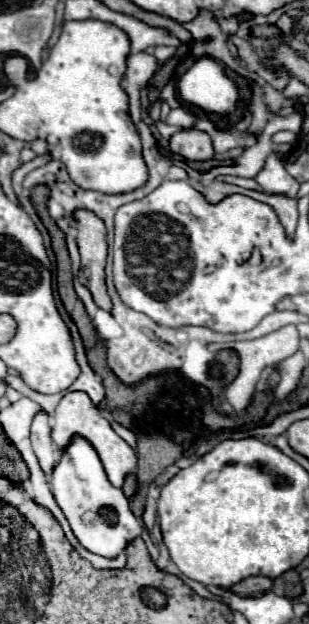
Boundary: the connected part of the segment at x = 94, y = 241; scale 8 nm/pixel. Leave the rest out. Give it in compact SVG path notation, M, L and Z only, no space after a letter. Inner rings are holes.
M89 210L75 212L77 222L77 244L81 252L81 270L79 280L93 294L93 300L99 308L111 310L111 298L105 286L105 264L107 264L107 240L105 224Z

